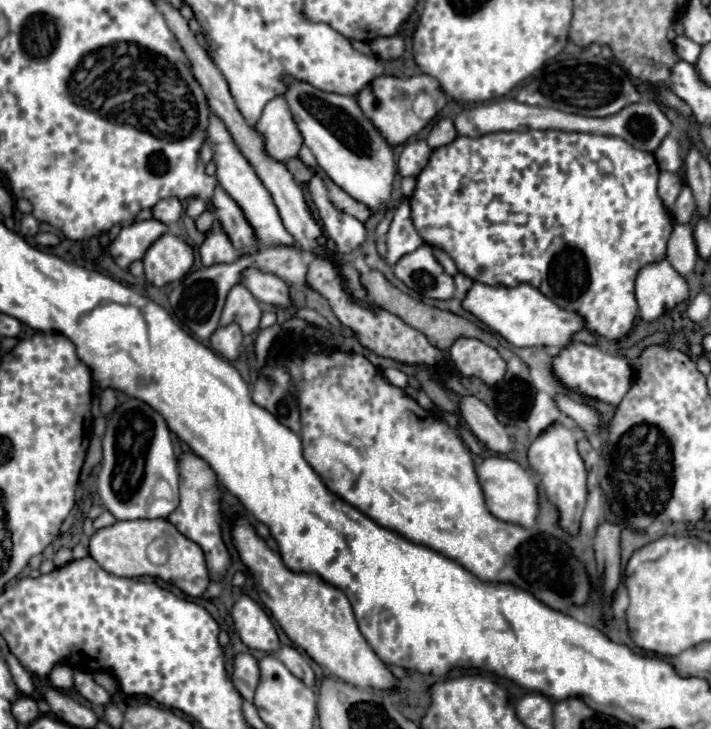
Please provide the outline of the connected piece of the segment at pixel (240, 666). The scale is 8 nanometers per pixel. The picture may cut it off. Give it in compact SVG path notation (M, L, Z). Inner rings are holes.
M248 653L236 655L236 659L234 659L234 671L232 671L232 681L234 681L236 689L240 691L240 695L246 701L254 703L256 685L260 683L258 661L252 655L248 655Z

